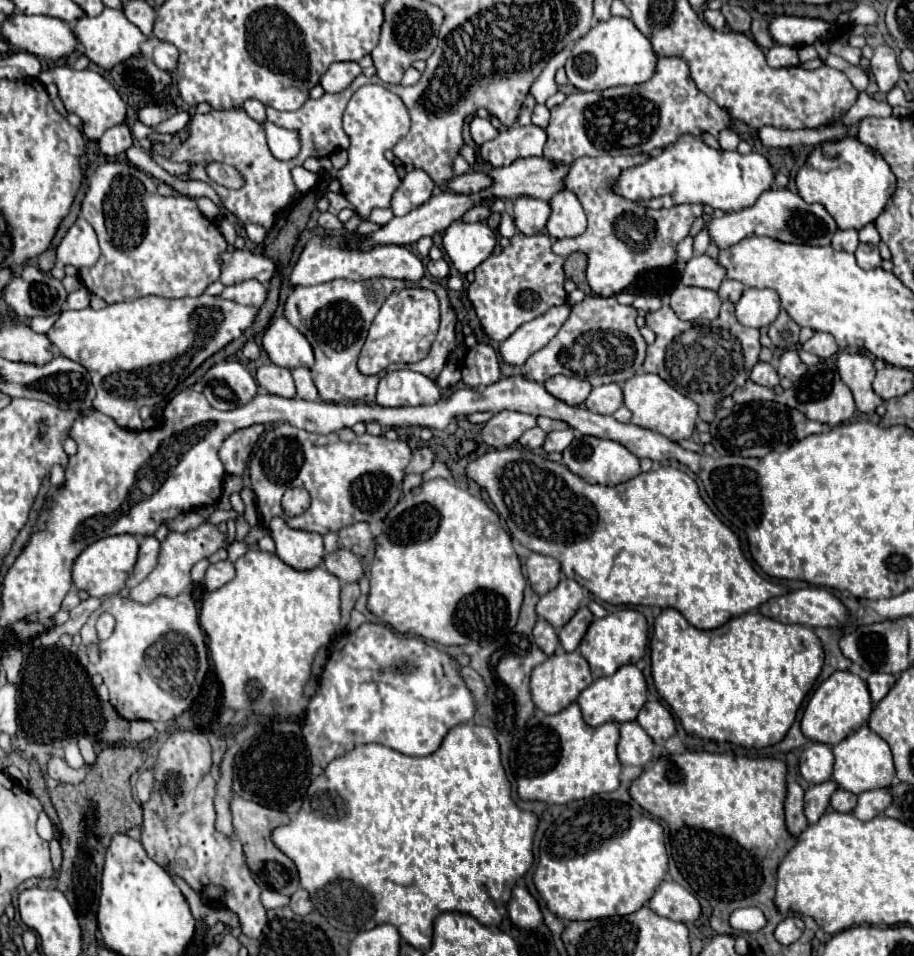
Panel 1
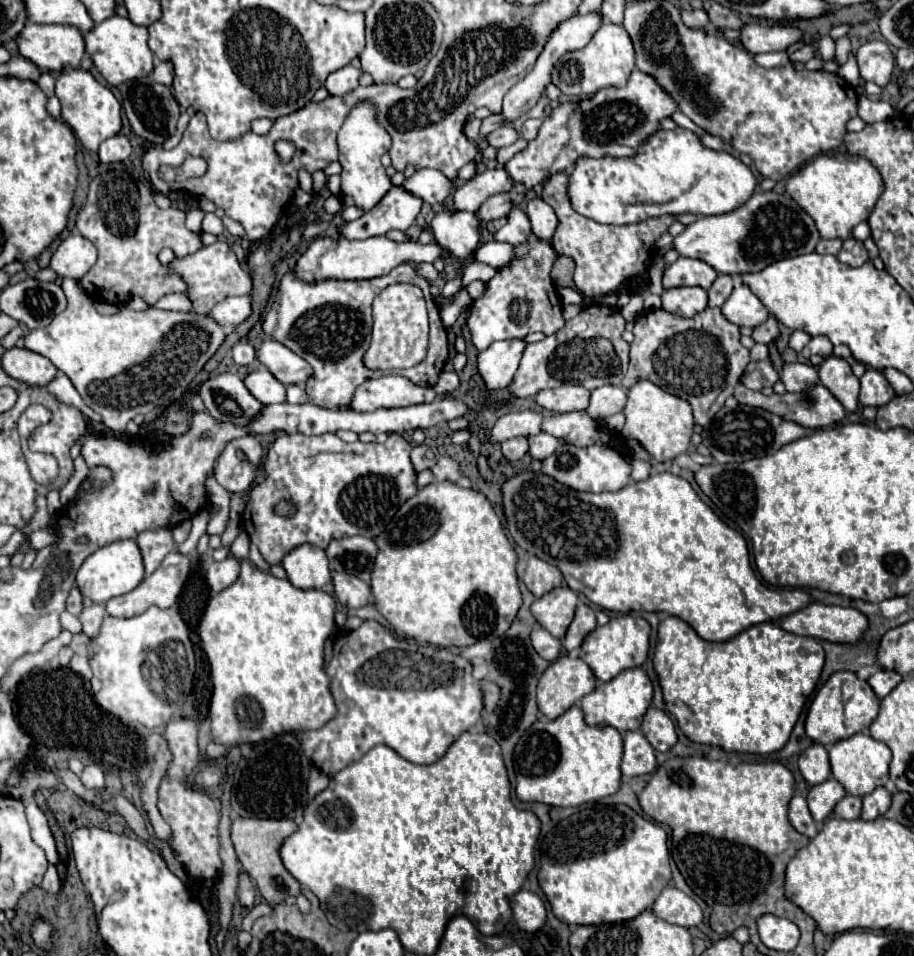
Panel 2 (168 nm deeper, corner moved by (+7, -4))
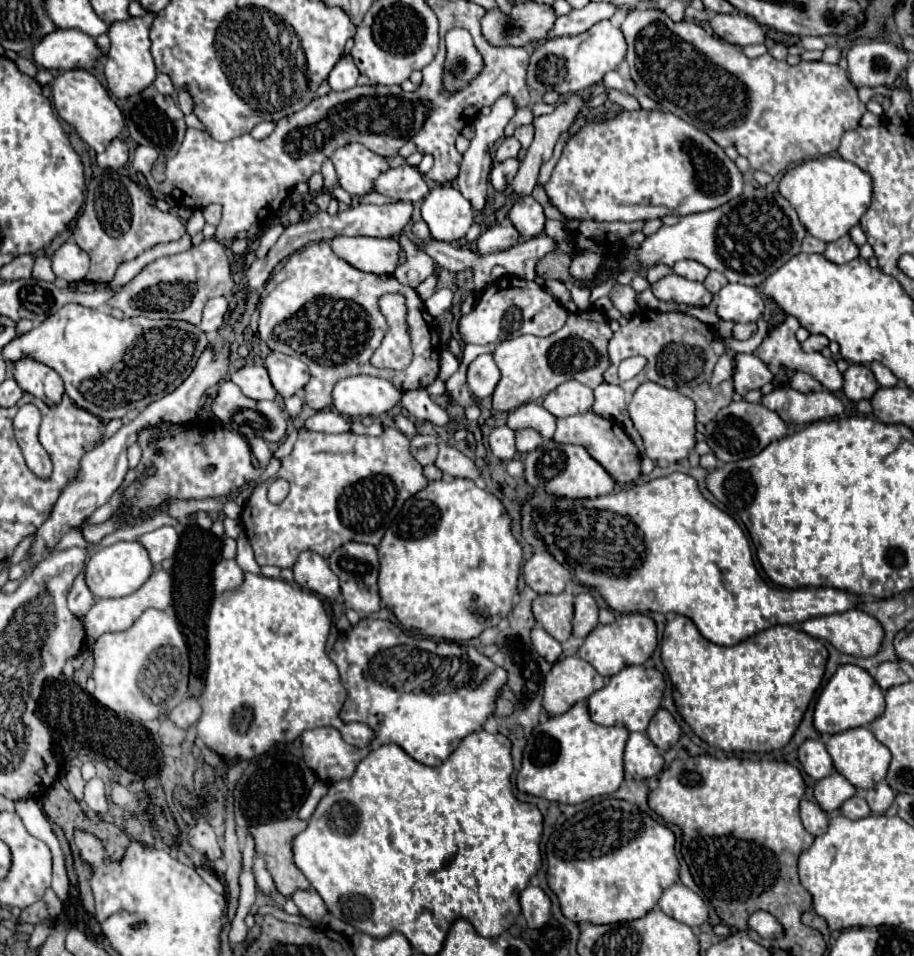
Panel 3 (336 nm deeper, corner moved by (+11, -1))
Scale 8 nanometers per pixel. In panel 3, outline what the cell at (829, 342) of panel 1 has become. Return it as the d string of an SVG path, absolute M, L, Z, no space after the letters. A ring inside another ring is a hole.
M811 335L805 343L803 343L803 351L811 353L811 351L823 351L829 345L829 339L825 335Z

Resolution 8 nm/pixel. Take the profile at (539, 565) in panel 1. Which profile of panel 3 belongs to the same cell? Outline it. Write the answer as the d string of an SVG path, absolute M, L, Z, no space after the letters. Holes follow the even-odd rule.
M541 551L525 563L523 577L537 593L561 593L571 579L571 573L549 551Z

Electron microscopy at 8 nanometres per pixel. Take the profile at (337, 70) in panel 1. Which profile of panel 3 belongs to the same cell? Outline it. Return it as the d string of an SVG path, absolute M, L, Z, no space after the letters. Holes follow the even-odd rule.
M341 59L329 73L329 85L333 91L345 91L357 85L357 77L359 69L355 67L355 63L351 59Z

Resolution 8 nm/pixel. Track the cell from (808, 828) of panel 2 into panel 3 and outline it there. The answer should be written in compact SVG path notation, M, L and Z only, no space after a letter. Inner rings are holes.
M807 799L801 801L801 821L811 835L823 835L829 827L827 813L817 803Z

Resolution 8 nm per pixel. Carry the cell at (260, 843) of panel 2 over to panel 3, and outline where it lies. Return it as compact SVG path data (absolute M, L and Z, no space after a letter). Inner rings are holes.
M285 819L285 821L275 821L275 823L265 823L257 825L251 829L251 835L255 837L255 849L259 857L265 857L267 869L273 875L273 881L277 885L277 891L285 897L291 897L297 889L309 889L311 883L307 877L295 867L293 863L293 839L307 829L307 821L301 819Z

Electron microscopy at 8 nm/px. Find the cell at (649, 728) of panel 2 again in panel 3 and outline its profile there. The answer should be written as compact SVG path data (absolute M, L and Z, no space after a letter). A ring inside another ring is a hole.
M659 709L653 717L653 721L649 723L647 735L657 745L659 751L667 751L679 741L681 727L677 725L677 721L673 719L673 715L667 709Z

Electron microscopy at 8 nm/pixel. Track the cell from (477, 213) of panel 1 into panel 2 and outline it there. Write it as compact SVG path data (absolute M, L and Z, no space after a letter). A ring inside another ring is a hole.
M515 184L511 192L489 196L489 198L481 204L481 208L475 212L475 216L477 216L479 220L483 220L483 222L491 222L491 220L495 220L495 218L503 218L503 216L507 216L507 212L509 212L515 204L523 202L523 198L525 198L525 188L523 188L521 184Z

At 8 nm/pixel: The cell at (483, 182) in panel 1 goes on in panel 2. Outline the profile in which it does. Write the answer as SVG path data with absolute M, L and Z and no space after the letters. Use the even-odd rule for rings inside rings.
M425 168L407 178L403 188L429 204L445 204L445 200L455 192L455 182L449 180L443 172Z

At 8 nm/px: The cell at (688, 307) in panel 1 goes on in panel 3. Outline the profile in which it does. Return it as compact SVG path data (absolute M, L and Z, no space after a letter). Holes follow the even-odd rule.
M667 275L651 285L651 291L661 301L673 301L673 303L685 303L693 307L707 307L711 303L711 293L703 287L703 283L689 281L679 275Z

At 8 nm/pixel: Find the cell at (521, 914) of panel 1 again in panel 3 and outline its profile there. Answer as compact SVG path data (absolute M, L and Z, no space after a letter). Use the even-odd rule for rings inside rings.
M527 887L521 893L521 909L527 919L527 925L541 929L551 919L551 899L541 887Z

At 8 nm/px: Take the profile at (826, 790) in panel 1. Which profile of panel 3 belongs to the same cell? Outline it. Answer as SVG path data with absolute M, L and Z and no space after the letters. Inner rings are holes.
M833 771L829 777L821 779L815 785L815 799L827 813L837 811L855 793L857 793L857 789L837 771Z

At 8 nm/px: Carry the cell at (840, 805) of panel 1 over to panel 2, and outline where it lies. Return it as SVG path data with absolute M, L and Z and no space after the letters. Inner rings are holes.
M849 794L845 798L841 798L833 808L833 816L837 816L837 818L853 820L853 818L859 818L859 814L861 814L861 798L849 796Z

